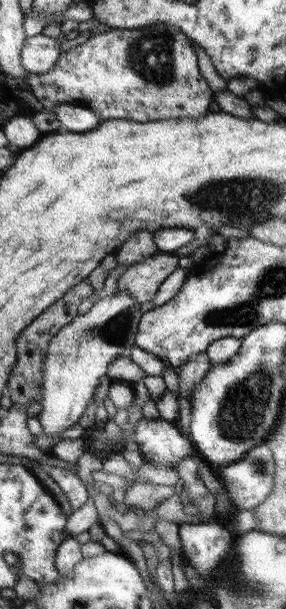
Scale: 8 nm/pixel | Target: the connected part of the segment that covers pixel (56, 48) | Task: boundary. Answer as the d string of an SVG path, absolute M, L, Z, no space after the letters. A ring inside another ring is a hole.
M66 20L61 25L61 34L58 38L46 35L26 37L21 50L21 61L29 73L42 74L50 72L61 55L60 45L64 37L72 30L78 30L80 22Z

